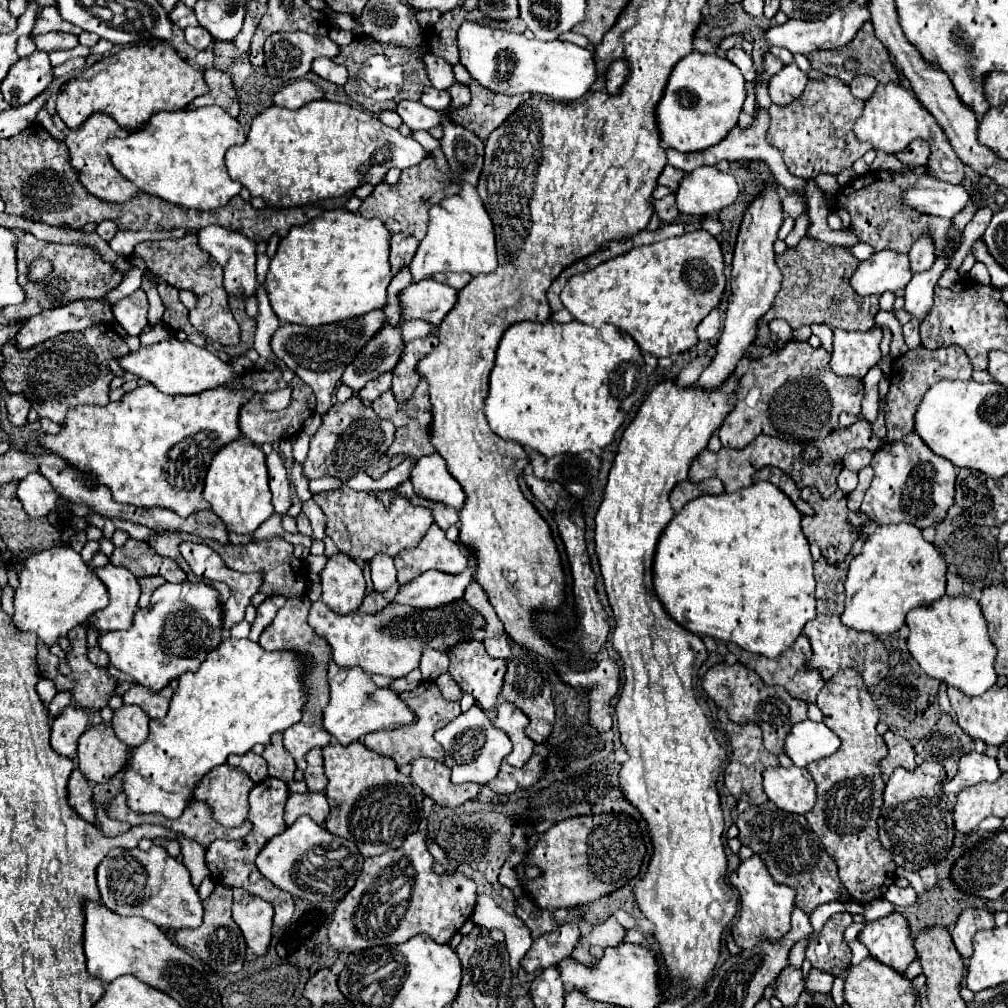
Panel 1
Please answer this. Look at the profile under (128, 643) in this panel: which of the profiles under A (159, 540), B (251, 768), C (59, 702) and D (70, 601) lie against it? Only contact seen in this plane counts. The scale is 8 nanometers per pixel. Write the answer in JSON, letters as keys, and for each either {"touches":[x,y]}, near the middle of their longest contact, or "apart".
{"A":{"touches":[194,581]},"B":"apart","C":"apart","D":"apart"}

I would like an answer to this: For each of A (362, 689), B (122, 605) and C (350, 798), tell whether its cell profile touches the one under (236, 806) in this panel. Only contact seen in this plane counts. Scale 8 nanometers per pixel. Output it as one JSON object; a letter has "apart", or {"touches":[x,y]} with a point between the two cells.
{"A":"apart","B":"apart","C":"apart"}

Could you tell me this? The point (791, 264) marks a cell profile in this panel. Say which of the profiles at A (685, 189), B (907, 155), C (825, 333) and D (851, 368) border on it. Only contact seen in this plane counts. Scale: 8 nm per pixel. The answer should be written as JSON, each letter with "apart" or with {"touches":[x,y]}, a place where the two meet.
{"A":"apart","B":"apart","C":{"touches":[822,323]},"D":{"touches":[854,330]}}

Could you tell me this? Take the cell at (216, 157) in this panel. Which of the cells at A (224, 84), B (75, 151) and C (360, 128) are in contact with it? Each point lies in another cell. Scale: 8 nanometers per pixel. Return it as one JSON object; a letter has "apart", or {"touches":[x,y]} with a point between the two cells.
{"A":{"touches":[216,106]},"B":{"touches":[113,164]},"C":{"touches":[225,164]}}

